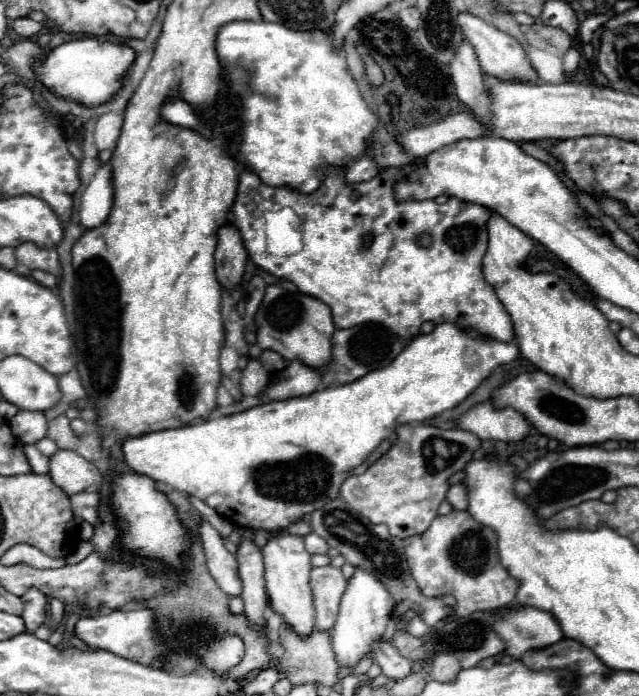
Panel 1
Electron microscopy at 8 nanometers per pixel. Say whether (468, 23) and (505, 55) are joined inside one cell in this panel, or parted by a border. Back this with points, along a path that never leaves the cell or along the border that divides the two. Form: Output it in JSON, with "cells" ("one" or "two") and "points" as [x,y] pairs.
{"cells":"one","points":[[491,38]]}

